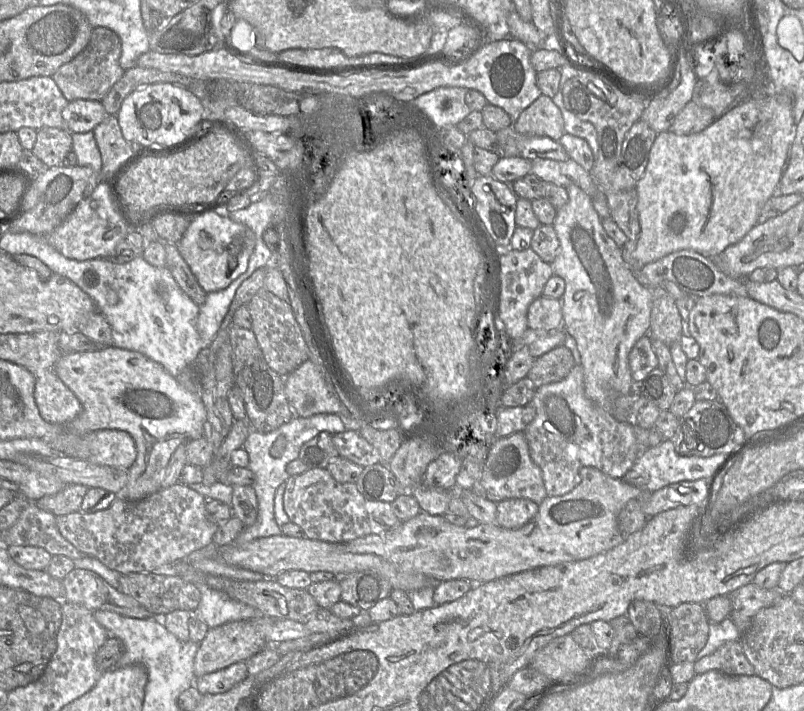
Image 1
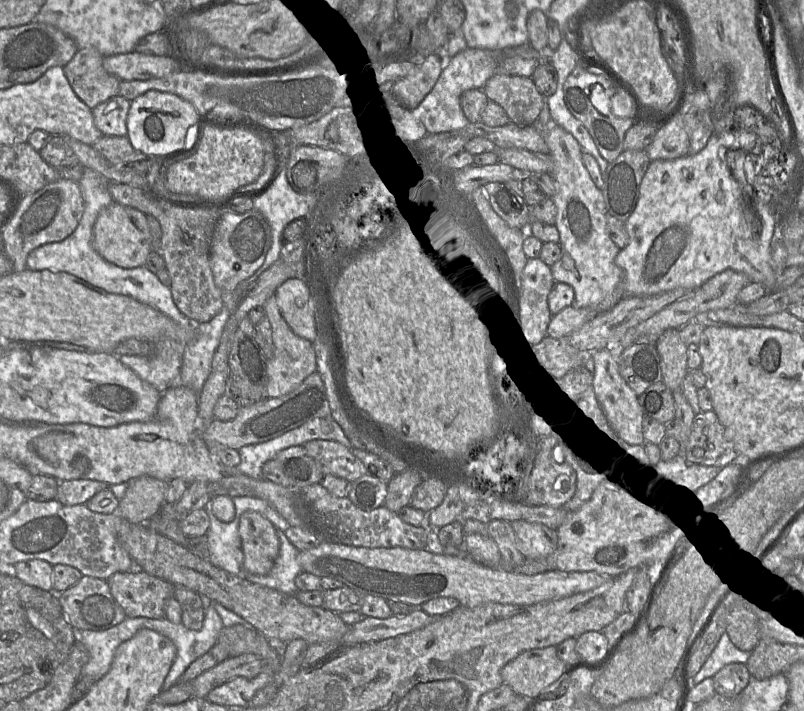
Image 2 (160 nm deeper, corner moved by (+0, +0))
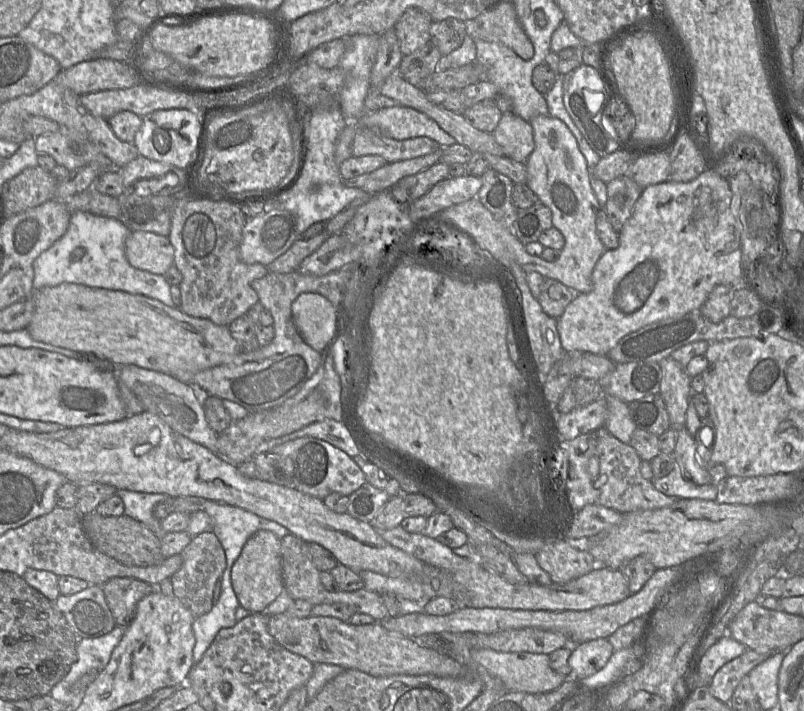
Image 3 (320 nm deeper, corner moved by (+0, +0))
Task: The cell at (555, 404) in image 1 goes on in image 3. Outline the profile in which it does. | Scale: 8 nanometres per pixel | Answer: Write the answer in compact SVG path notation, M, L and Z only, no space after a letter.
M606 427L595 430L597 436L597 456L599 459L599 476L594 487L600 490L597 503L620 513L643 510L656 510L674 504L680 498L665 496L641 475L641 458L630 445L614 437Z

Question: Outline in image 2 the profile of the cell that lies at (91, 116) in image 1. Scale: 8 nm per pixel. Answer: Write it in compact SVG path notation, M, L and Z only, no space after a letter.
M117 95L92 109L97 128L108 136L127 135L127 117L131 101Z

